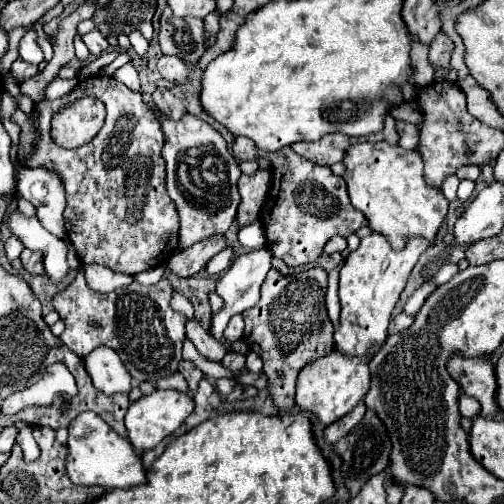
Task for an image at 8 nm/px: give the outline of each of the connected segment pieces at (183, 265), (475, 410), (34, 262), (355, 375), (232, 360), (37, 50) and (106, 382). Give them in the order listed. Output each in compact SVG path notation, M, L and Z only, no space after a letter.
M226 236L222 238L206 238L206 242L196 242L196 246L190 246L190 250L182 250L176 252L166 266L178 274L178 276L194 276L196 272L204 270L208 260L212 256L216 256L220 250L224 250L228 246Z
M461 394L458 400L459 412L462 417L471 419L481 411L479 402L465 394Z
M24 250L20 254L20 260L22 260L22 264L24 264L24 268L28 272L32 272L32 274L42 274L44 272L44 268L42 268L42 254L38 254L38 250L36 252L34 250Z
M332 350L330 354L314 360L310 366L304 366L298 374L298 386L296 386L296 404L318 414L322 424L332 424L334 420L348 414L368 392L370 388L370 356L376 352L364 354L364 356L348 356L340 350Z
M228 352L224 358L222 358L222 364L234 372L242 370L244 368L244 362L246 362L246 356L244 354L236 354L236 352Z
M28 30L20 40L20 58L30 64L40 64L44 60L42 48L38 46L38 34L36 30Z
M100 346L94 352L90 352L88 356L84 356L82 360L86 364L86 370L88 370L94 386L100 392L130 394L130 390L132 390L130 372L126 370L124 362L112 348Z

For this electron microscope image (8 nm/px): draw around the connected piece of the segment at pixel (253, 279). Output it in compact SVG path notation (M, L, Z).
M262 248L262 250L254 250L254 252L248 252L248 254L238 256L238 258L232 262L232 266L226 270L226 274L222 274L222 278L220 278L218 286L216 286L216 292L218 292L220 298L224 300L224 308L222 308L222 312L214 314L212 320L210 320L210 328L212 328L212 336L214 336L214 338L218 338L220 342L226 342L226 340L222 338L222 332L224 332L224 328L226 328L230 316L240 314L240 312L244 312L246 308L250 308L250 306L254 306L254 304L258 302L258 298L260 298L260 286L262 286L266 274L268 274L268 270L272 268L270 262L272 262L270 250L264 250L264 248Z

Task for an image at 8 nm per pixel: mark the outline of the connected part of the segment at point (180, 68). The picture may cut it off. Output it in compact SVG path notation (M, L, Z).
M162 56L158 60L158 72L162 74L162 78L166 78L170 82L178 82L180 86L184 86L190 78L188 66L176 56Z

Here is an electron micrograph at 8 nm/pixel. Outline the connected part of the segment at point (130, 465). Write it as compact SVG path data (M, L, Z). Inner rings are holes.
M82 412L70 422L68 428L68 476L78 486L102 486L102 488L132 488L146 482L146 470L142 466L140 454L134 452L130 440L118 436L102 418L94 412Z

